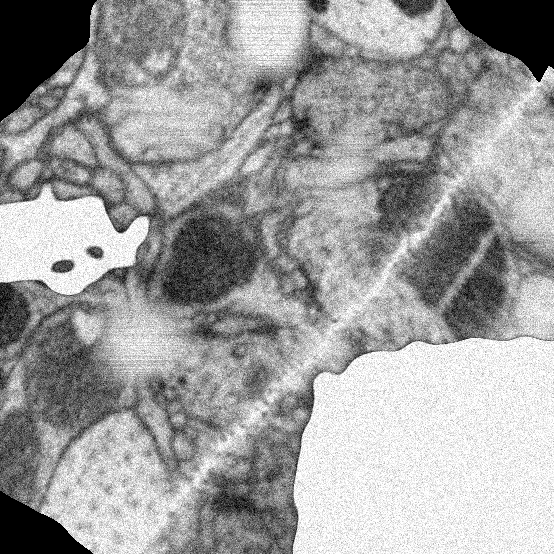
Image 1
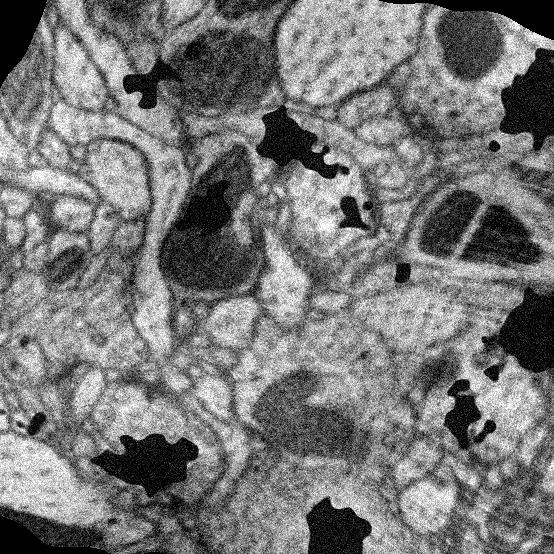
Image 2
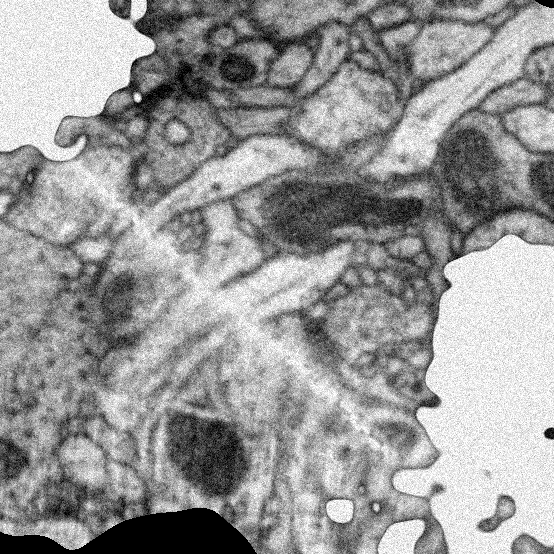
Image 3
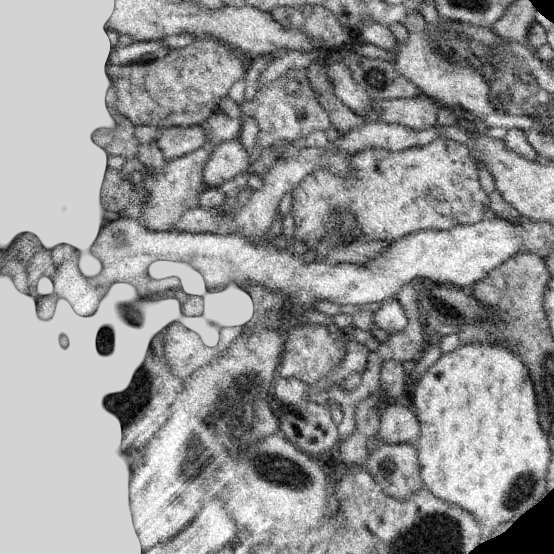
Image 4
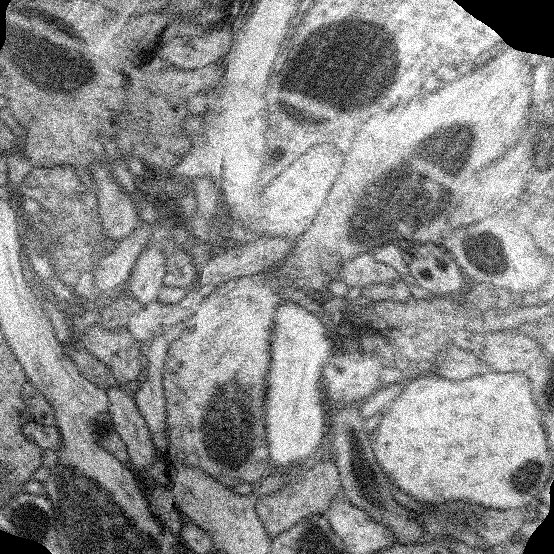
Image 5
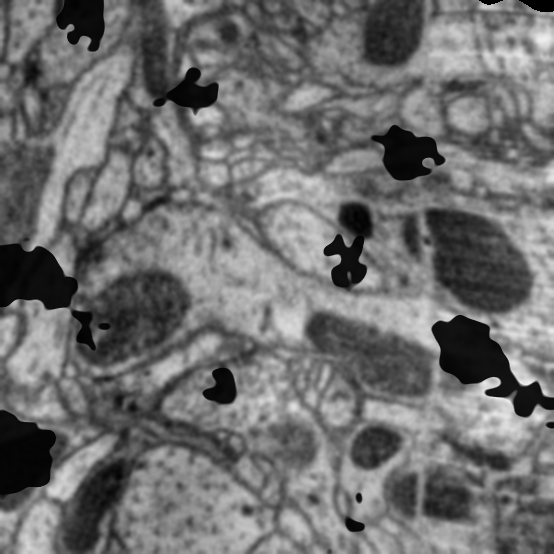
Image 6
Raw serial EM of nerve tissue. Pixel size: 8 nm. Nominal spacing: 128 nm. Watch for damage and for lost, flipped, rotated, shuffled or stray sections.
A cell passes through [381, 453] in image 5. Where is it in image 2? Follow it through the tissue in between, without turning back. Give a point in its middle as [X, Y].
[352, 29]

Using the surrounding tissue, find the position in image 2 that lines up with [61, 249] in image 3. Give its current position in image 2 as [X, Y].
[230, 463]

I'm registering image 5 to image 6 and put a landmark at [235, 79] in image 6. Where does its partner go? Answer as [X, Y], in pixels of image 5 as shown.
[78, 235]

